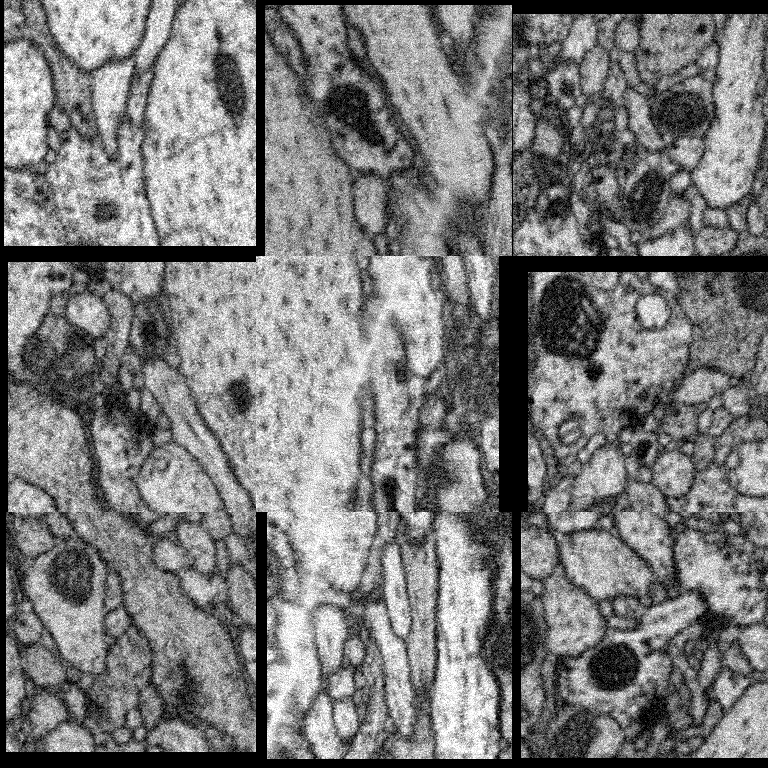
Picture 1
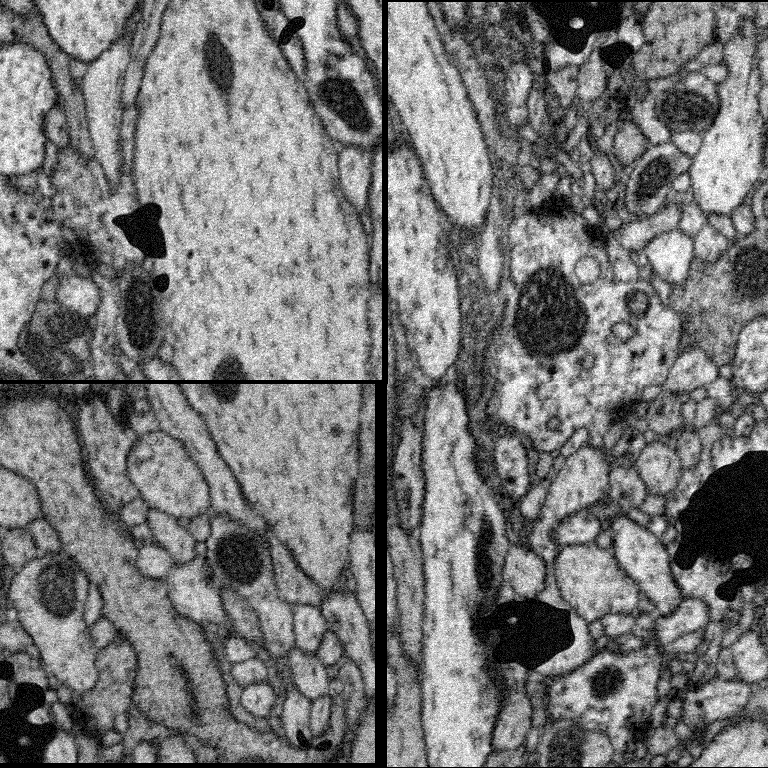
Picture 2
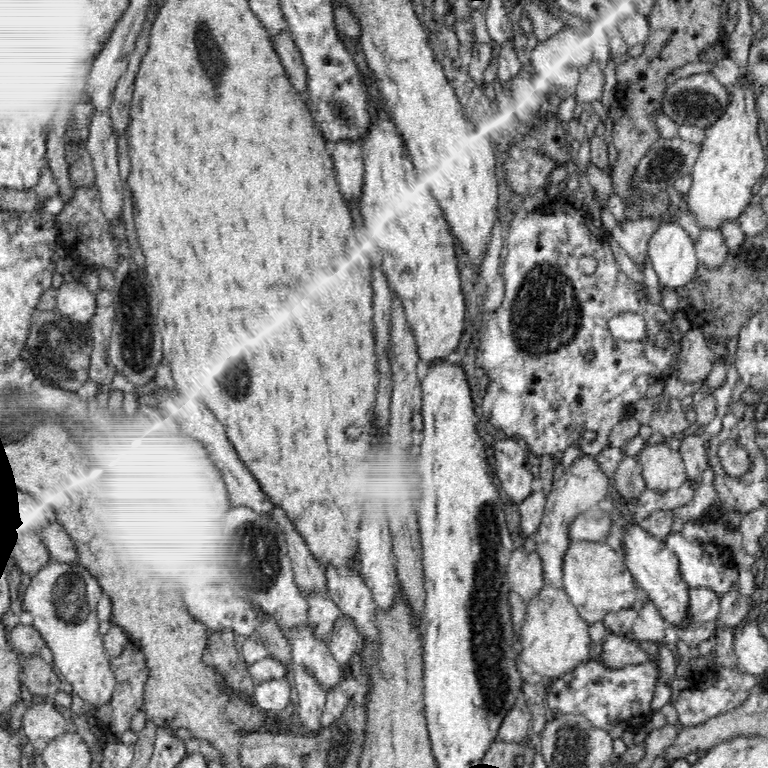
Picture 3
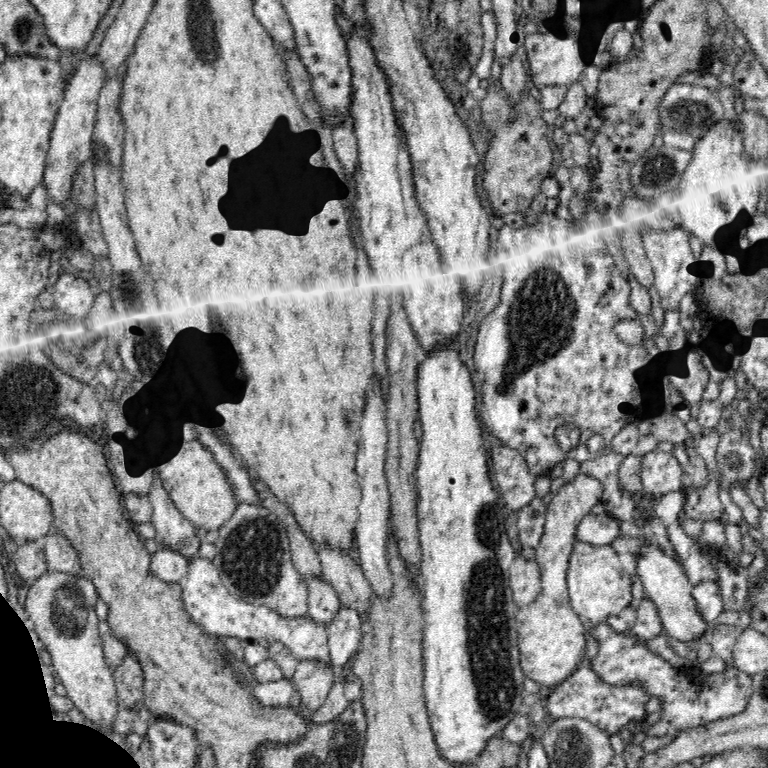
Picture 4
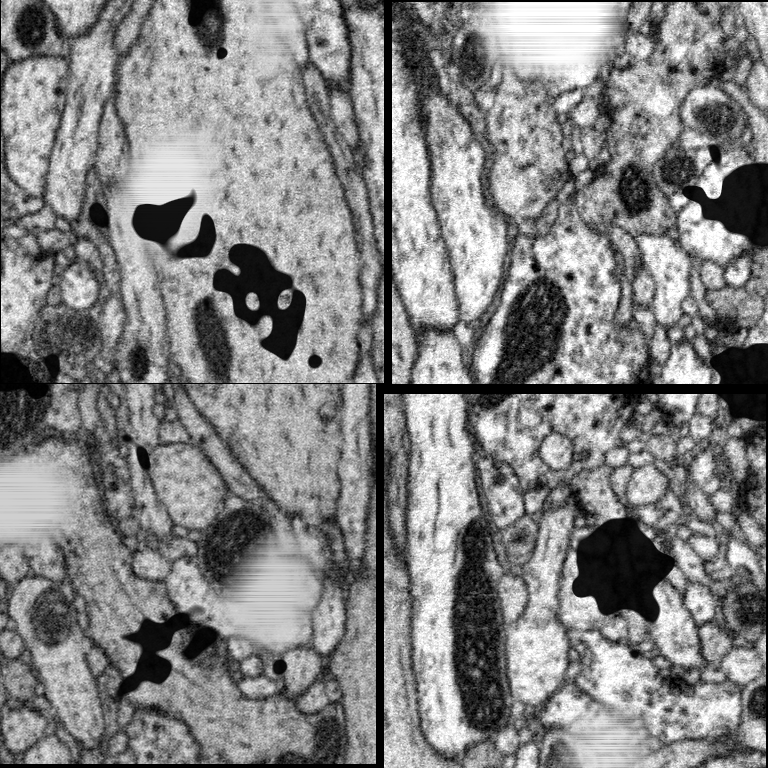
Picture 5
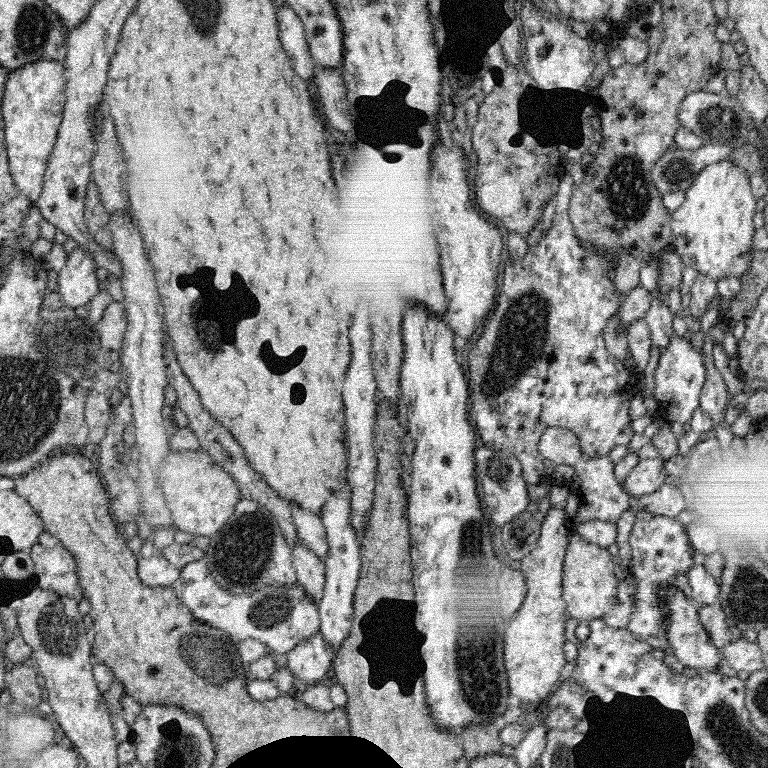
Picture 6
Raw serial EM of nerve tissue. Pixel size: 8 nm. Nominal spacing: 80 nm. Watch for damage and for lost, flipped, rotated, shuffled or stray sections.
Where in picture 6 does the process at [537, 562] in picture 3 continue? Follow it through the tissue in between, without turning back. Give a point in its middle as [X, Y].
[512, 584]

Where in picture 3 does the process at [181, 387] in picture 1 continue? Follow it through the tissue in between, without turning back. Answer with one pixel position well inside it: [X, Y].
[197, 421]

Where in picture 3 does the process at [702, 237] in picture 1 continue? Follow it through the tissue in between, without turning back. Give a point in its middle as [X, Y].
[711, 250]

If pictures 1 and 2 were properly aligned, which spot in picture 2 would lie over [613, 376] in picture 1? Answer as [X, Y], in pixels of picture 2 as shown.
[598, 368]

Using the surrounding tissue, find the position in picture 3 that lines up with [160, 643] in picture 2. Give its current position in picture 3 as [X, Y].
[176, 644]

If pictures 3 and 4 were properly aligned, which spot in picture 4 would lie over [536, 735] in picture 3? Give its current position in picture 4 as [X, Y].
[538, 738]

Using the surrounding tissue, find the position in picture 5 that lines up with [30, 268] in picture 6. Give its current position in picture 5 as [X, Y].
[30, 267]

